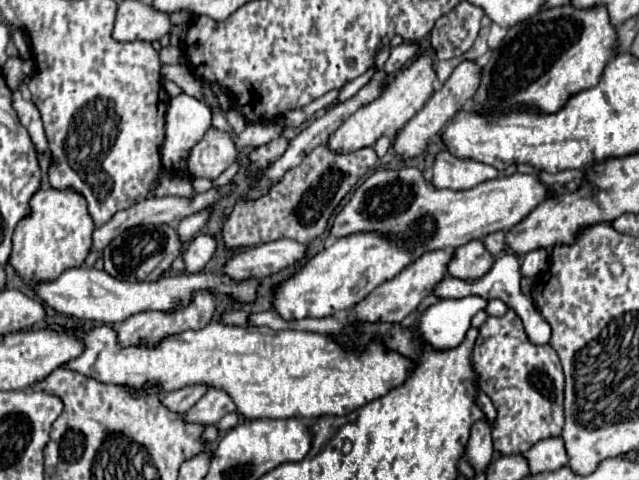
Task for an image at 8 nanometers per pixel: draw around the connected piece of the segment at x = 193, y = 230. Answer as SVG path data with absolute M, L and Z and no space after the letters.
M212 204L212 206L204 208L204 210L200 210L200 212L194 212L194 214L186 216L186 218L182 218L182 222L180 222L178 228L176 228L176 232L178 232L182 244L190 242L190 240L192 240L192 238L194 238L194 236L208 224L214 206L216 206L216 204Z

